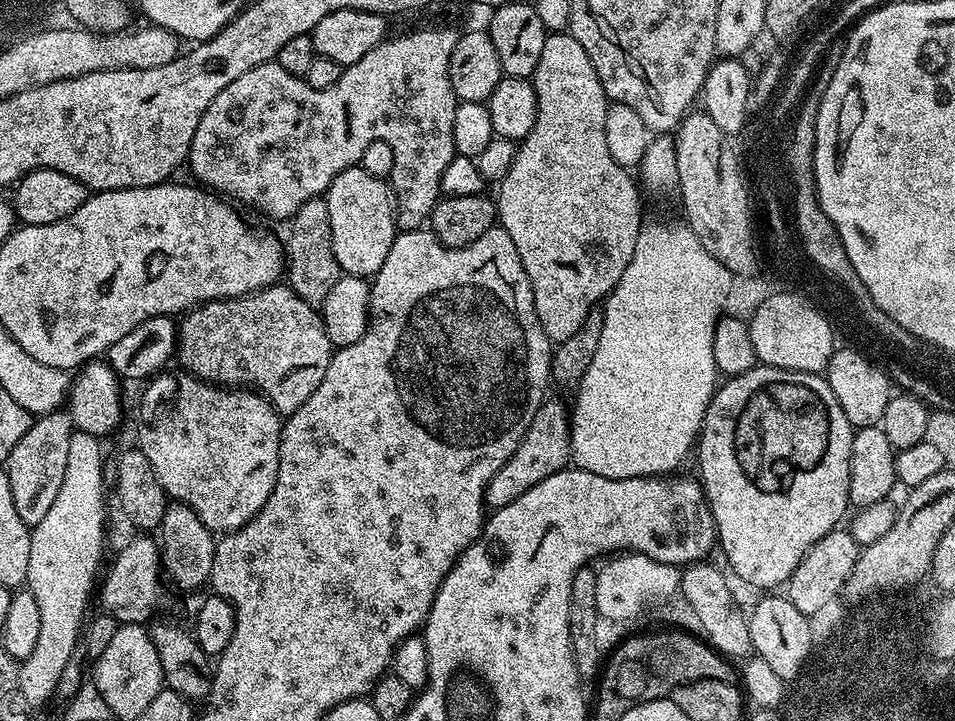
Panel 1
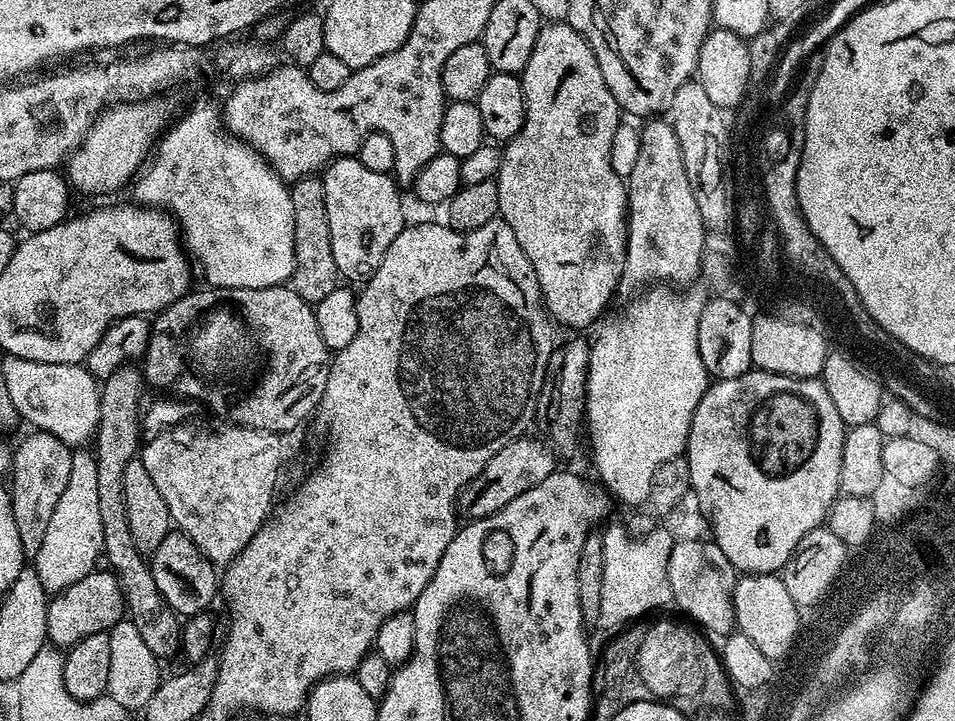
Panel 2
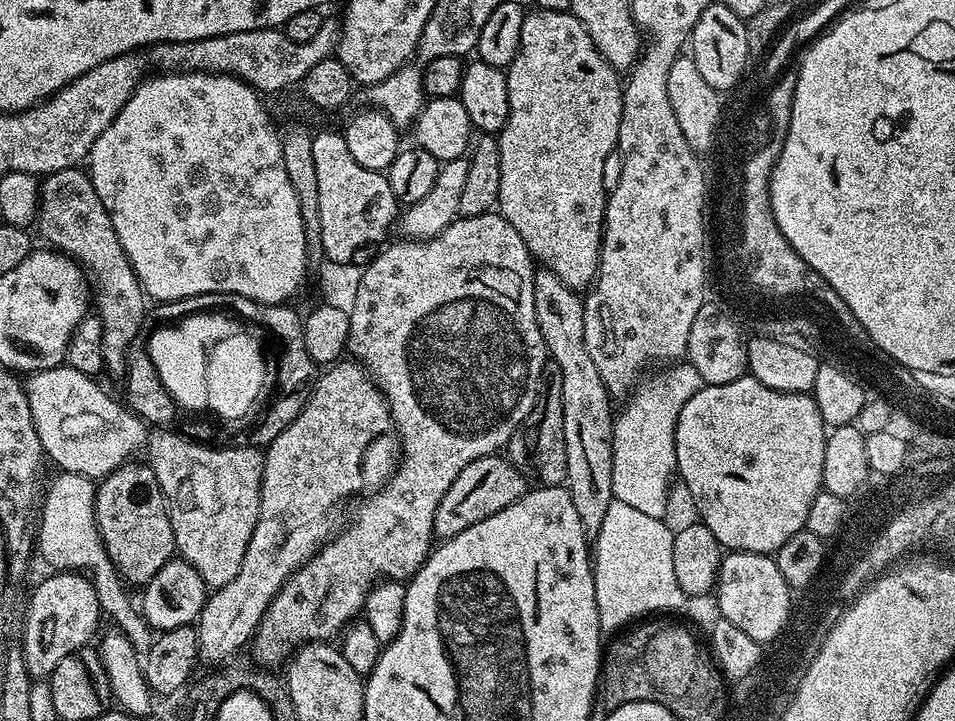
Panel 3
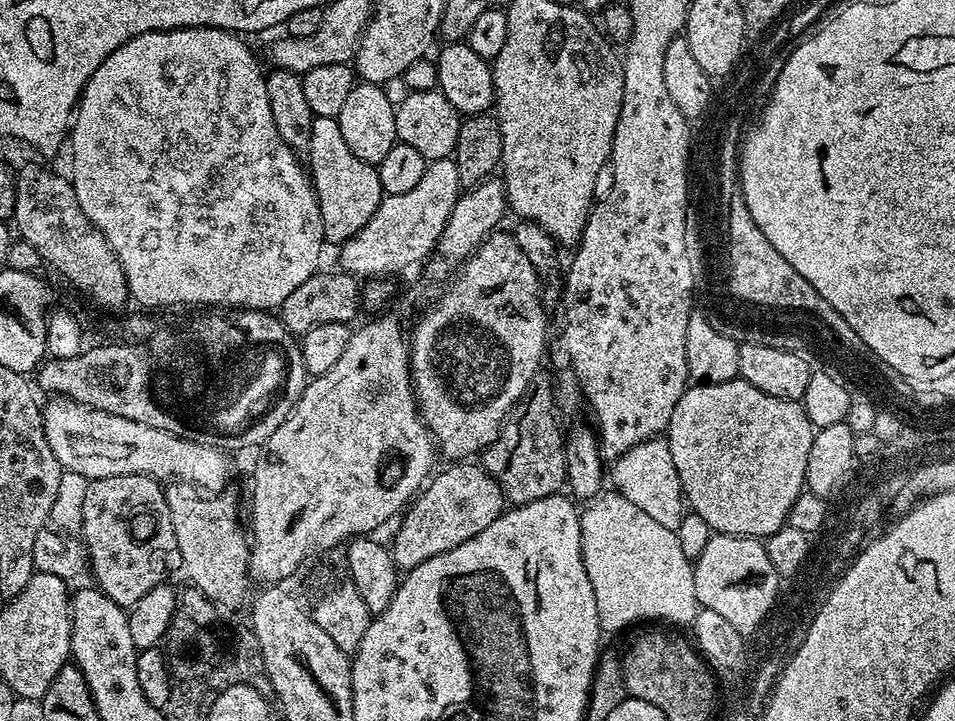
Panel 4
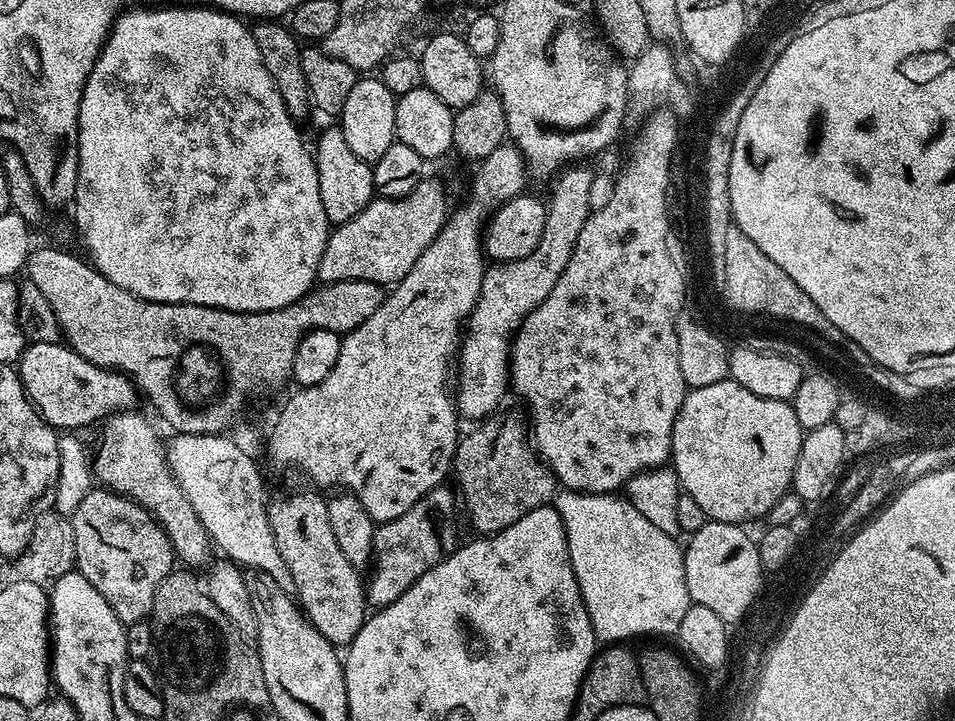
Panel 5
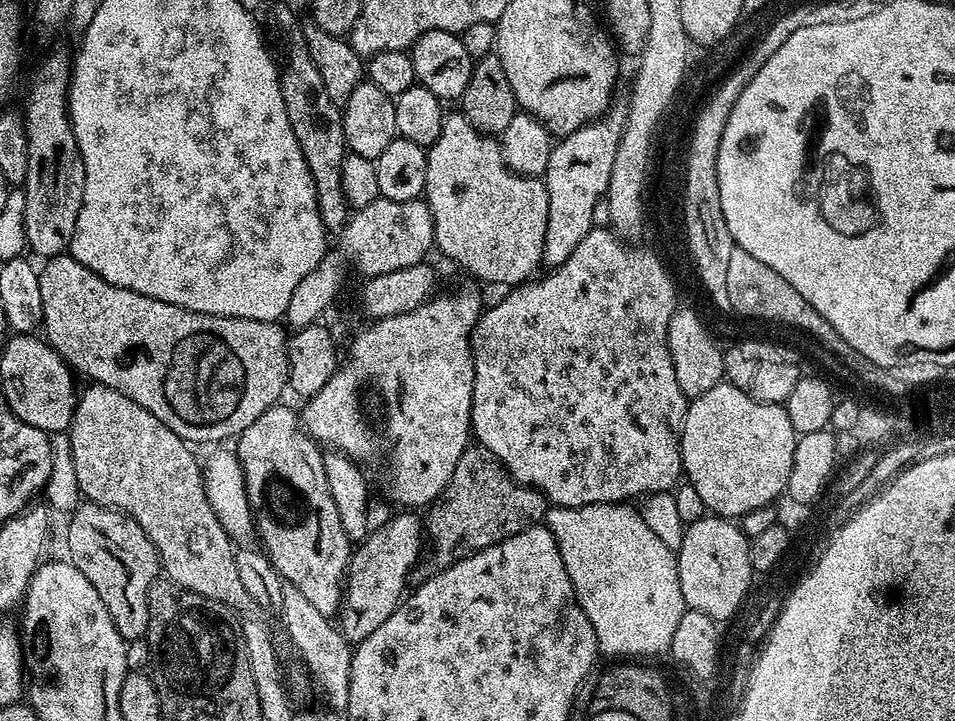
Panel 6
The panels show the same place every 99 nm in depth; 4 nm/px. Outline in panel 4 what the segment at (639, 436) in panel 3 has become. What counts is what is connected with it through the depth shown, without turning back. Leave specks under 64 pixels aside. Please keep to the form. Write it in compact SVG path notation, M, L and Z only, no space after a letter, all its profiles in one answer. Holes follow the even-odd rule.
M657 438L642 442L618 457L613 464L616 464L612 468L615 491L630 498L630 502L634 502L638 510L650 514L650 518L654 518L654 522L661 526L675 530L682 525L686 504L682 499L678 470L674 470L674 457L670 454L667 439Z

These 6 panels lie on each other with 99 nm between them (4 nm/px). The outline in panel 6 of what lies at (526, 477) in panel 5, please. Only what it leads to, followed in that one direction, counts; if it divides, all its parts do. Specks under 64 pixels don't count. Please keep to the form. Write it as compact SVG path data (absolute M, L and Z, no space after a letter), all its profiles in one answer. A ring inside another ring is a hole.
M469 446L458 458L447 488L427 509L426 540L437 569L482 550L543 521L549 510L548 497L536 488L519 484L479 446Z

